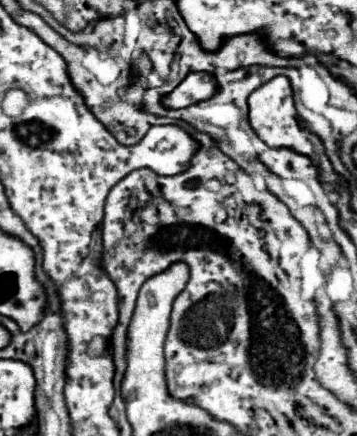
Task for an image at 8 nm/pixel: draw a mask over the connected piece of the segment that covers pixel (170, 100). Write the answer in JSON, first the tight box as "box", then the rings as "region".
{"box":[162,73,216,109],"region":[[[188,73],[172,93],[162,97],[162,105],[168,109],[190,107],[198,101],[204,101],[216,93],[216,83],[208,73]]]}

